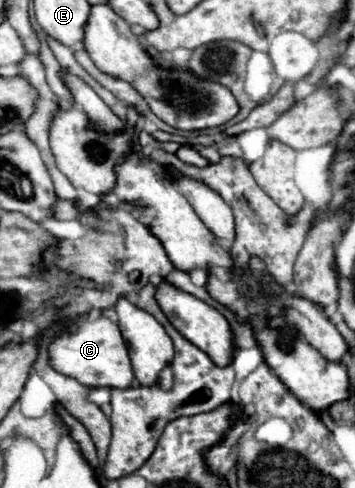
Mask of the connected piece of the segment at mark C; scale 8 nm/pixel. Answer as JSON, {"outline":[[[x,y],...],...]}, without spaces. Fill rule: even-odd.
{"outline":[[[88,314],[72,322],[72,326],[60,332],[60,336],[50,346],[50,364],[66,374],[76,378],[88,388],[130,388],[134,374],[128,358],[126,342],[120,334],[120,328],[104,314]]]}

